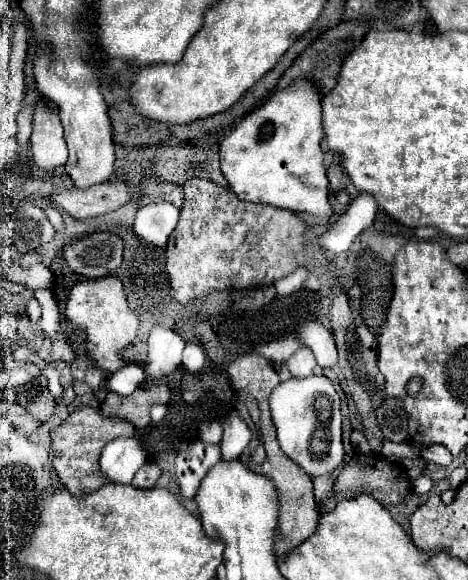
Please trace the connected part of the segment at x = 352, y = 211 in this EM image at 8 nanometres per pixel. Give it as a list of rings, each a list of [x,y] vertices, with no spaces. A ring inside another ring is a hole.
[[[360,194],[348,204],[346,214],[318,238],[318,244],[324,250],[332,250],[334,254],[346,252],[352,246],[354,238],[374,222],[376,210],[376,200],[370,194]]]

